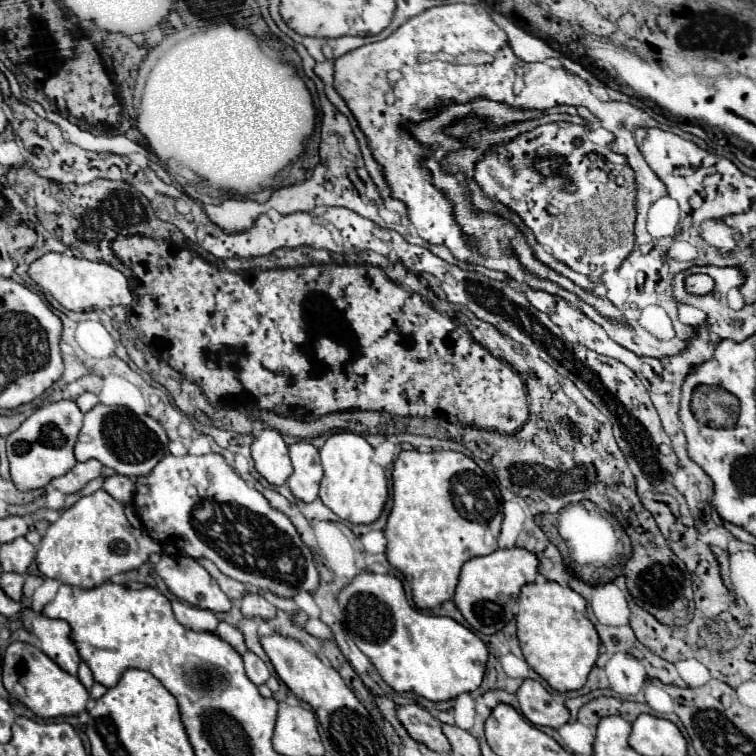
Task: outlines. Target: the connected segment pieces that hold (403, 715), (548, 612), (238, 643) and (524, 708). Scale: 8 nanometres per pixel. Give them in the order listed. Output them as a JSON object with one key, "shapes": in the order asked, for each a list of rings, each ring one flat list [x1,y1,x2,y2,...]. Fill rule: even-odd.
{"shapes":[[[418,703,400,705,396,709,396,717,414,741,426,745,436,753,450,753,450,743,442,733,442,723]],[[546,581,544,585,526,583,518,597,518,641,528,665,560,693,584,687,588,673,598,659,600,637,586,617,586,601,570,587]],[[220,623,218,625,218,629,216,629,216,633,224,639,224,641,228,641,240,655,244,655,248,649,246,649,246,643,244,643,244,635,234,627,234,625,228,625,228,623]],[[524,679,516,697,522,715,534,725,558,729,570,721,570,711,566,705,558,703,536,679]]]}

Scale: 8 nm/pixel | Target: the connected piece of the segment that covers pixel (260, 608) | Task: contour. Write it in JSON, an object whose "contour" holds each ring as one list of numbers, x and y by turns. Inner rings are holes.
{"contour":[[246,593,242,599,242,615,246,615,246,617,270,619,276,615,276,611,278,609,258,593]]}

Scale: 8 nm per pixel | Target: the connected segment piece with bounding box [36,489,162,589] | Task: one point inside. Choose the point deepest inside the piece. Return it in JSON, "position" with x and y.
{"position":[92,541]}

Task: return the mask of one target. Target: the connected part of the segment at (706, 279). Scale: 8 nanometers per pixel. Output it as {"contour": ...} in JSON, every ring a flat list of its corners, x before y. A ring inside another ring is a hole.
{"contour":[[694,273,686,279,686,289,690,293,696,293,696,295,704,295,704,293,710,293,714,289,714,279,706,273]]}

